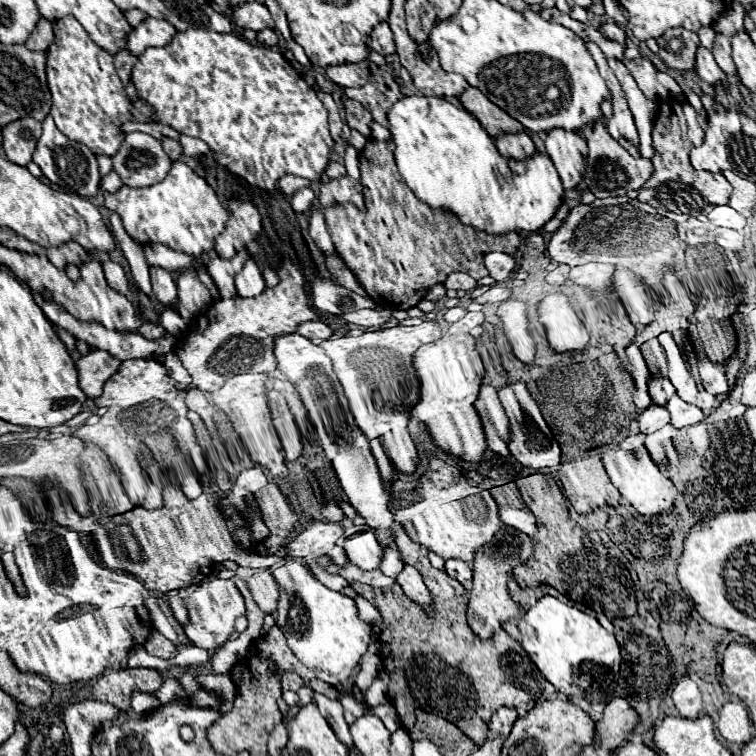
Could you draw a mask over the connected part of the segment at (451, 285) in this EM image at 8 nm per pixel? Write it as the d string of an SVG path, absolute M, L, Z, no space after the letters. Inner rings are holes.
M451 273L445 281L445 287L447 289L465 289L465 291L471 291L477 287L477 281L473 277L469 277L467 273Z

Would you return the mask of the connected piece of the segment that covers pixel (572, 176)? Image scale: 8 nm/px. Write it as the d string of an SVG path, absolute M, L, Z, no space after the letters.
M551 129L545 139L547 155L551 157L565 189L573 189L585 173L587 143L579 133L565 129Z

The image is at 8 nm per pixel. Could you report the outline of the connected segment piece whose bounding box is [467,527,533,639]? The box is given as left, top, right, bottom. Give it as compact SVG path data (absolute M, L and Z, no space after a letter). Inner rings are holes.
M501 527L495 533L495 537L475 553L473 589L471 589L469 609L467 609L467 621L473 633L479 635L481 639L491 637L501 627L501 623L519 615L519 607L507 591L507 581L513 573L513 567L527 563L531 555L533 555L533 545L531 545L529 535L517 529L509 529L509 527Z

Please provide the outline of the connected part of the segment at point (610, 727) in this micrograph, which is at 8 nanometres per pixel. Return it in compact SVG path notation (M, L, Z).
M613 699L611 703L607 703L601 721L597 721L595 725L595 747L599 751L613 753L637 723L637 711L625 699Z

